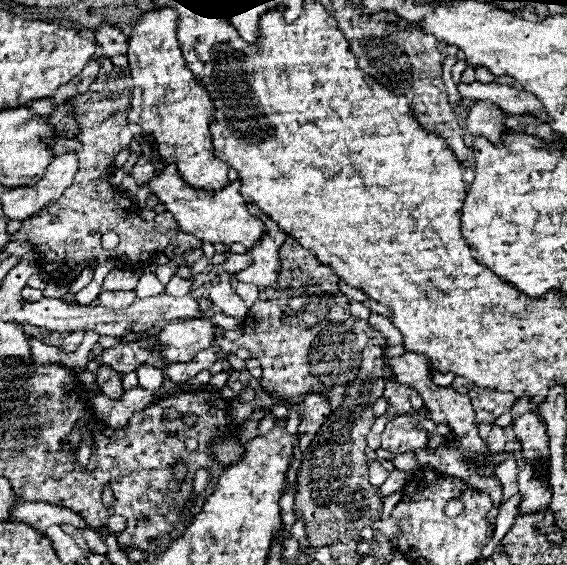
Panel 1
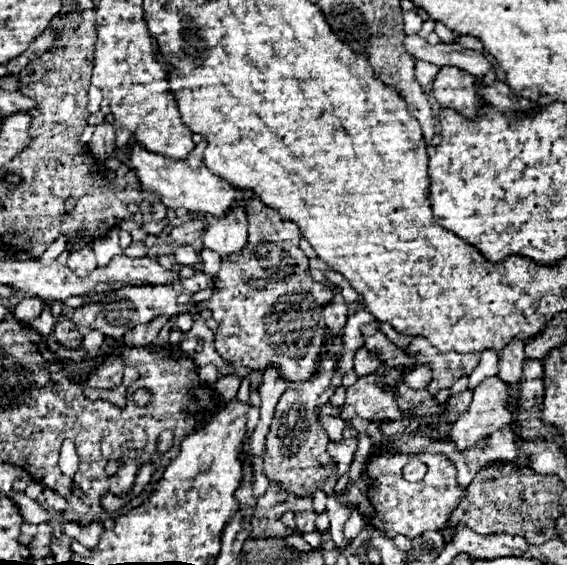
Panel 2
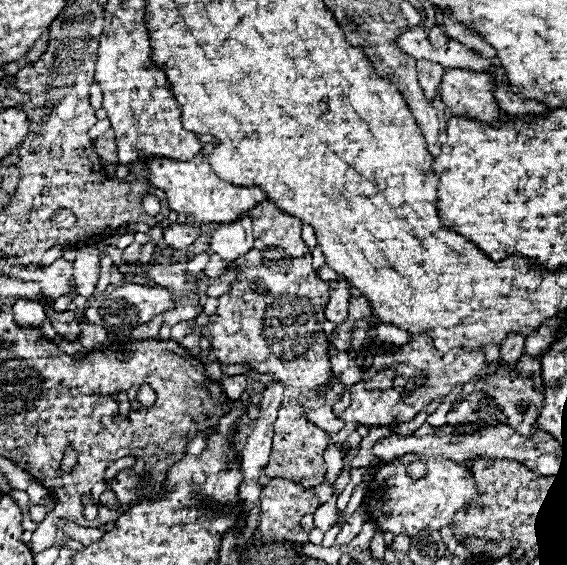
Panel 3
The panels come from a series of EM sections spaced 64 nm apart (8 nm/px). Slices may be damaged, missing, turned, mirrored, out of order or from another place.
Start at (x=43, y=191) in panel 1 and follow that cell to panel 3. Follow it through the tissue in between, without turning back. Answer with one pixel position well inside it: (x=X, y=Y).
(x=1, y=136)

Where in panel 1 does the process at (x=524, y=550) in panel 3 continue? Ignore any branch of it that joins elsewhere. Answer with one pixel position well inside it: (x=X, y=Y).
(x=527, y=545)

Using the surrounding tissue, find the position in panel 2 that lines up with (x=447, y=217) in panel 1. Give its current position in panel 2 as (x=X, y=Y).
(x=410, y=182)

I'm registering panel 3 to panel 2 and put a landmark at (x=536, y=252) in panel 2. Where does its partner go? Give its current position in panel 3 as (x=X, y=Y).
(x=539, y=254)

